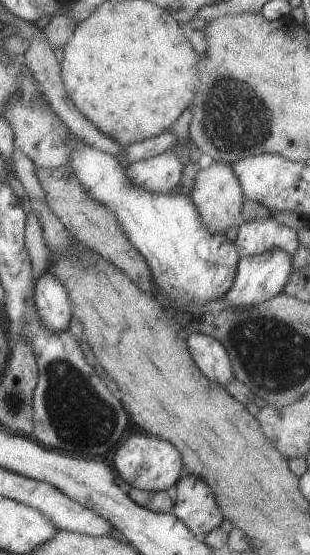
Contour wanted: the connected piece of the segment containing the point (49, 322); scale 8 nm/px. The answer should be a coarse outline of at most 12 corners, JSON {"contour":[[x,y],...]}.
{"contour":[[44,273],[34,285],[38,321],[62,333],[72,319],[66,287]]}

